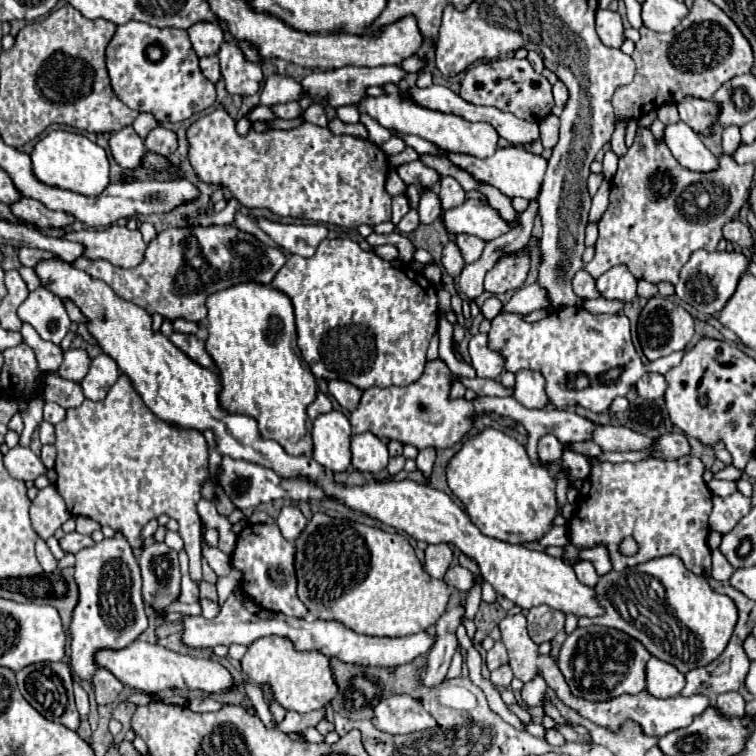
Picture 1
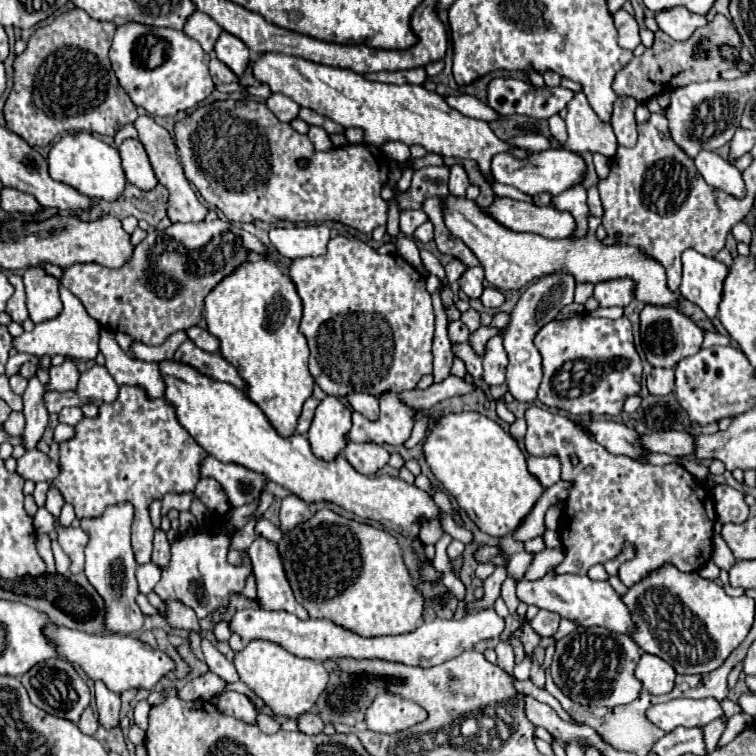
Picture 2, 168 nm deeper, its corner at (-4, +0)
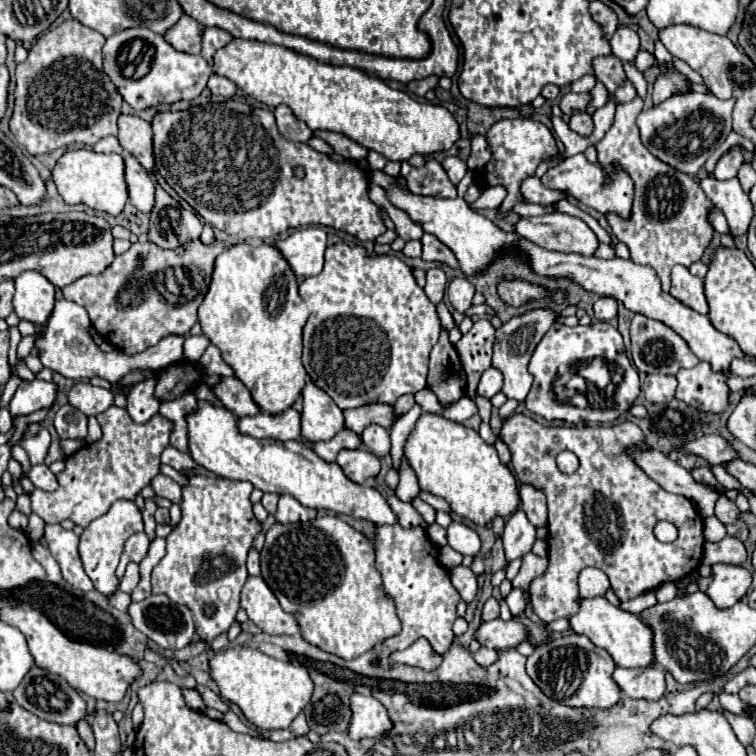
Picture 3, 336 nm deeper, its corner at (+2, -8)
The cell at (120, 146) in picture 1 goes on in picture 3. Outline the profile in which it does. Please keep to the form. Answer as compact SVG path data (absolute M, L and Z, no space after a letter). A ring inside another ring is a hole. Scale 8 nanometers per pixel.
M126 154L124 164L126 164L126 184L130 204L134 204L140 212L150 212L154 206L154 182L134 156Z

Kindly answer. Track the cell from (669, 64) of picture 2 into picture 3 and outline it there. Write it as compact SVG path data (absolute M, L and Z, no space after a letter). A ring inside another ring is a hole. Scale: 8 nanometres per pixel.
M616 56L596 58L594 60L594 72L596 72L596 78L606 86L606 90L610 94L614 94L616 88L626 82L624 66L622 66L622 62Z

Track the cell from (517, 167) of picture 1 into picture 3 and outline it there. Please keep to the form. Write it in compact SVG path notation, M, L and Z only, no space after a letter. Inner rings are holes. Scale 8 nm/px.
M576 154L576 156L568 156L564 158L562 162L558 162L554 168L550 168L544 176L542 176L542 184L546 188L552 188L552 190L560 190L560 192L566 192L568 196L576 198L578 202L602 212L602 214L608 214L608 212L616 212L620 214L622 218L628 218L630 216L630 208L632 208L632 194L634 194L634 182L628 178L628 174L624 172L616 172L614 174L614 180L612 184L604 186L602 184L604 176L602 176L602 168L598 164L590 164L586 160L584 154Z

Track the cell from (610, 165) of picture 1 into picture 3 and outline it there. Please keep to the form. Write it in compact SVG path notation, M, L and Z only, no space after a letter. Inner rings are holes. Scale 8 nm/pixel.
M576 112L576 114L570 118L568 126L570 126L570 130L574 130L576 134L580 134L580 136L584 136L584 138L594 132L592 118L590 118L586 112Z

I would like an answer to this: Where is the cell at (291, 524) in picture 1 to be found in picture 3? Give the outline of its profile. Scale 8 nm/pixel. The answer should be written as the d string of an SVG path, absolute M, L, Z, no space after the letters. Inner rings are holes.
M280 496L278 510L276 510L276 522L294 524L294 522L306 522L310 518L314 518L314 512L310 508L304 508L292 496Z

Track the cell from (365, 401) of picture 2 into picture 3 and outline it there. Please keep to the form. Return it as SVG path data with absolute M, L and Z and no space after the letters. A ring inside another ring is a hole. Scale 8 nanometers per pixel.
M370 424L368 428L364 428L362 432L362 442L376 454L376 456L384 456L390 452L390 436L388 430L384 430L378 424Z

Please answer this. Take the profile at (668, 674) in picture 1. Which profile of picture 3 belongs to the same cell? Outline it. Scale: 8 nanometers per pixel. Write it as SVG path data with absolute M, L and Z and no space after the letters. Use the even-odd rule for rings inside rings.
M648 664L648 668L616 668L612 678L630 698L660 700L666 690L664 672L658 664Z

